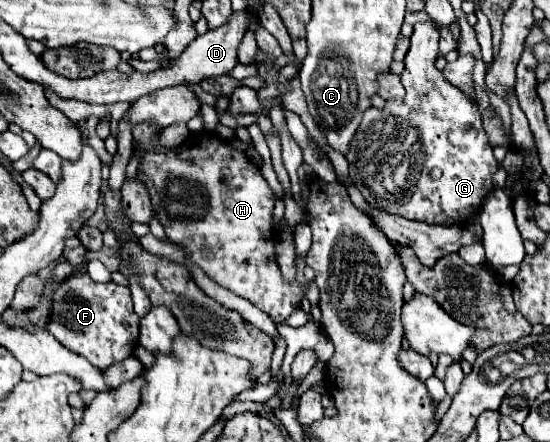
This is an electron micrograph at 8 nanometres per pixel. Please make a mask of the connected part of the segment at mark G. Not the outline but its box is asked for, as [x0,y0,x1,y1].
[346,21,498,225]

